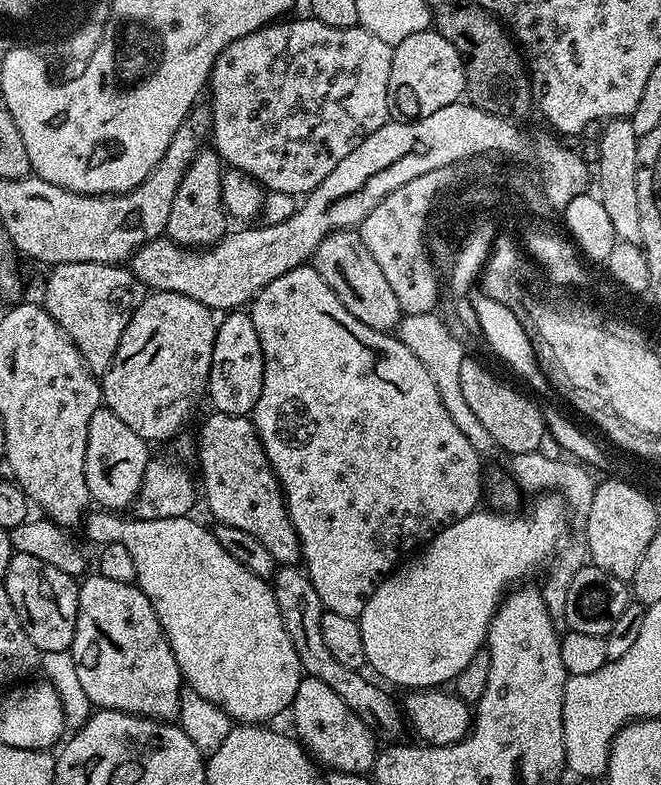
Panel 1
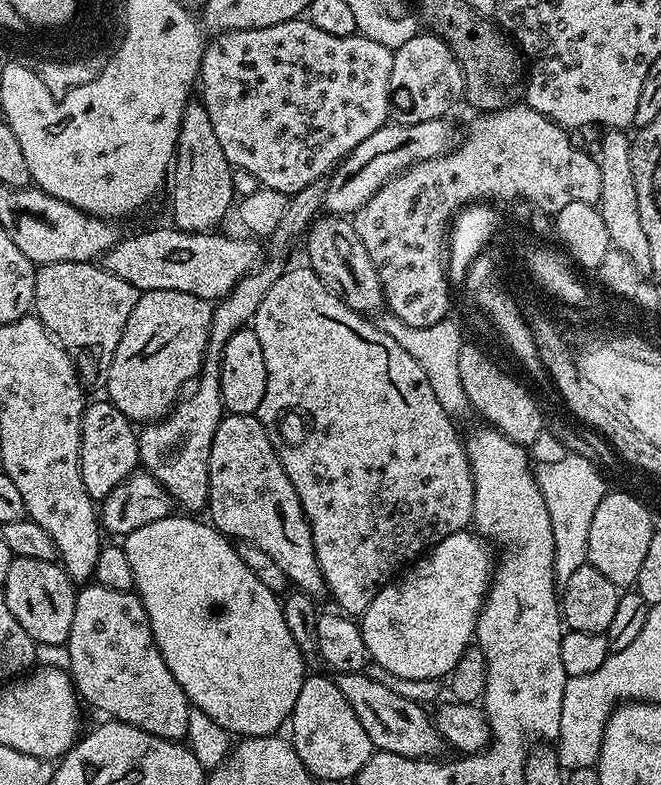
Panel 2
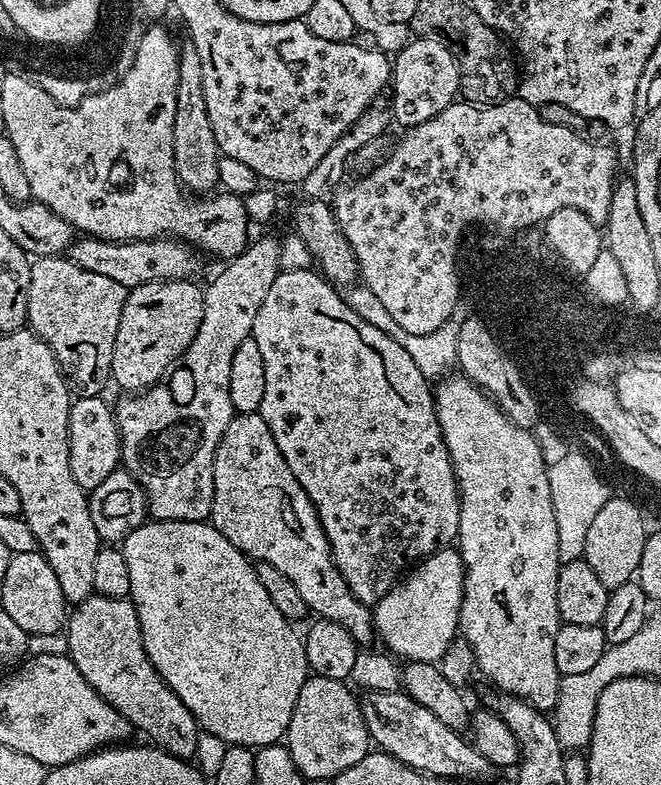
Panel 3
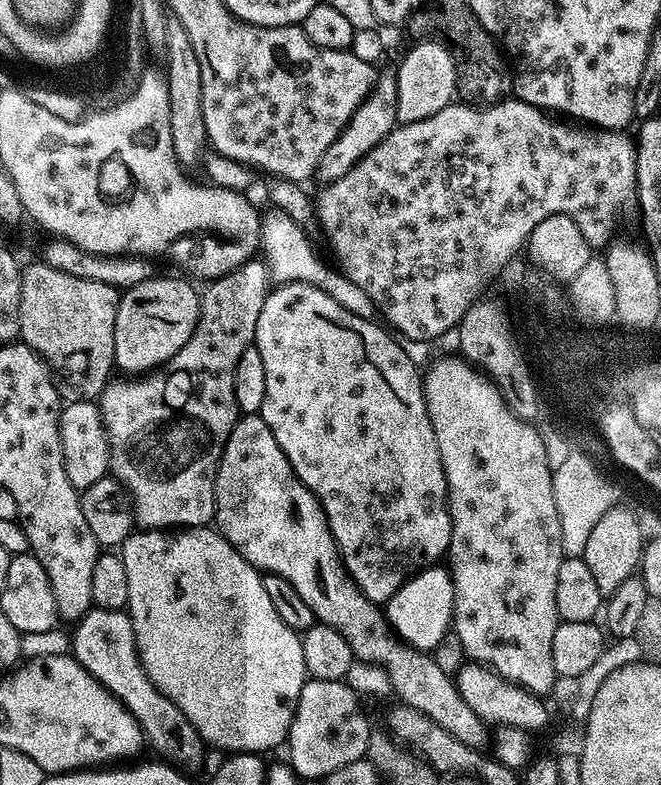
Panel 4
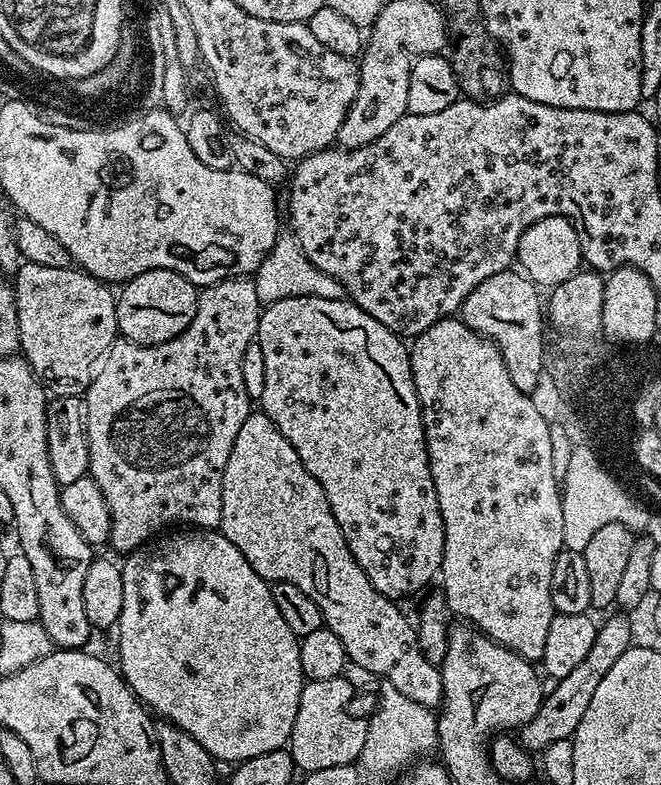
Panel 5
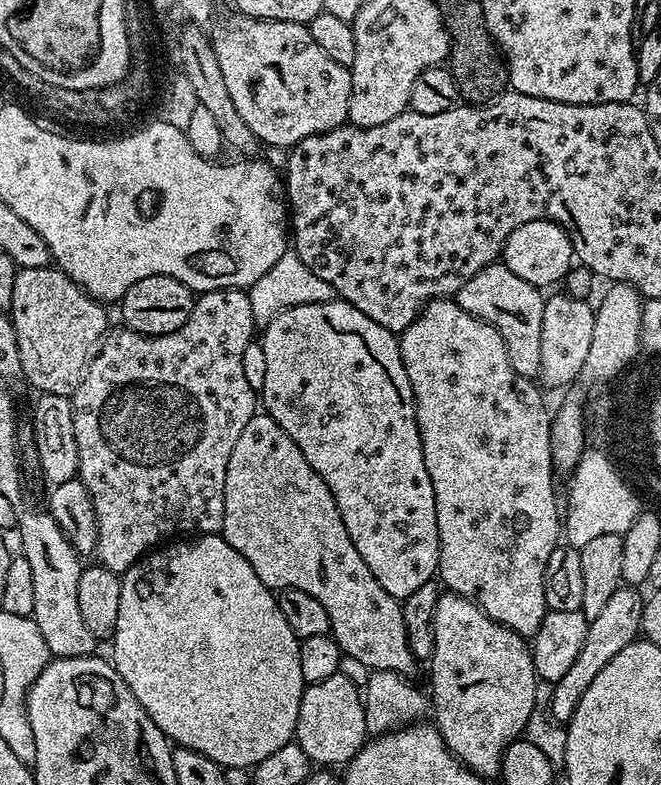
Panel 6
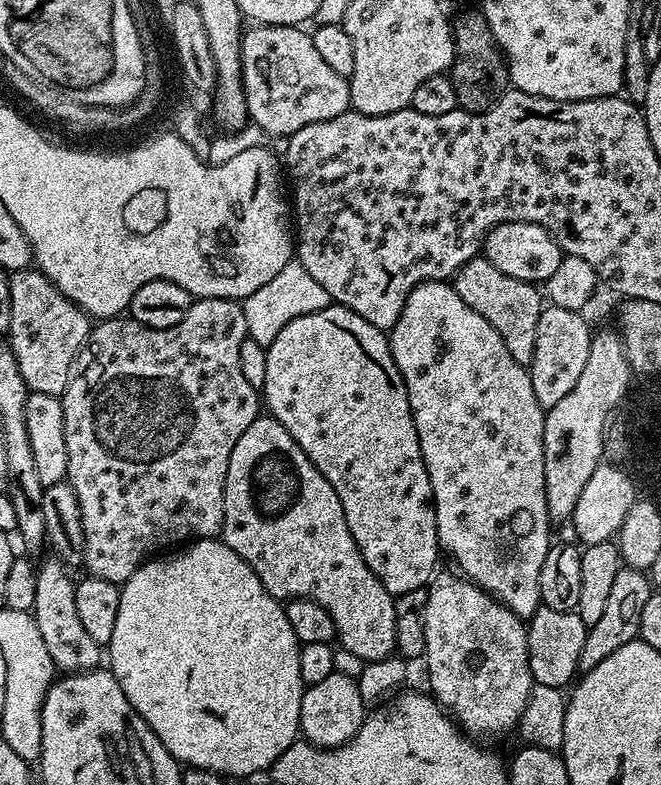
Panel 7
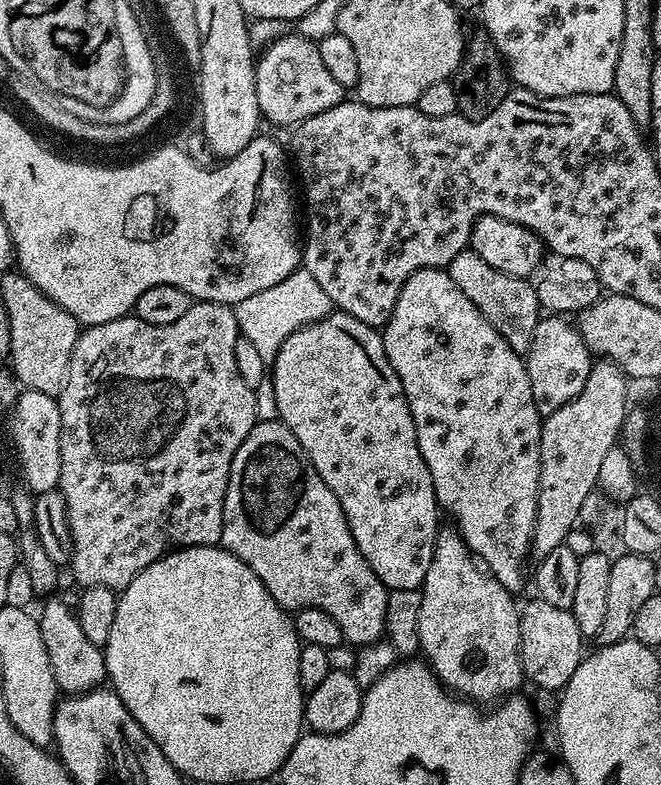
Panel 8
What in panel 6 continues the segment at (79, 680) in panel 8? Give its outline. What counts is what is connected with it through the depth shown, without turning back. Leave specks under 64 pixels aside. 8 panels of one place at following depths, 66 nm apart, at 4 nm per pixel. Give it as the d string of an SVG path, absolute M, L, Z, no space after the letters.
M43 507L28 508L19 513L18 533L20 532L19 551L30 562L30 571L34 577L34 610L32 619L36 621L38 630L42 630L42 638L46 638L46 646L49 653L56 658L78 658L79 656L90 656L97 651L98 640L90 632L85 622L82 622L81 609L78 607L78 582L82 571L81 557L71 540L62 534L58 522Z

